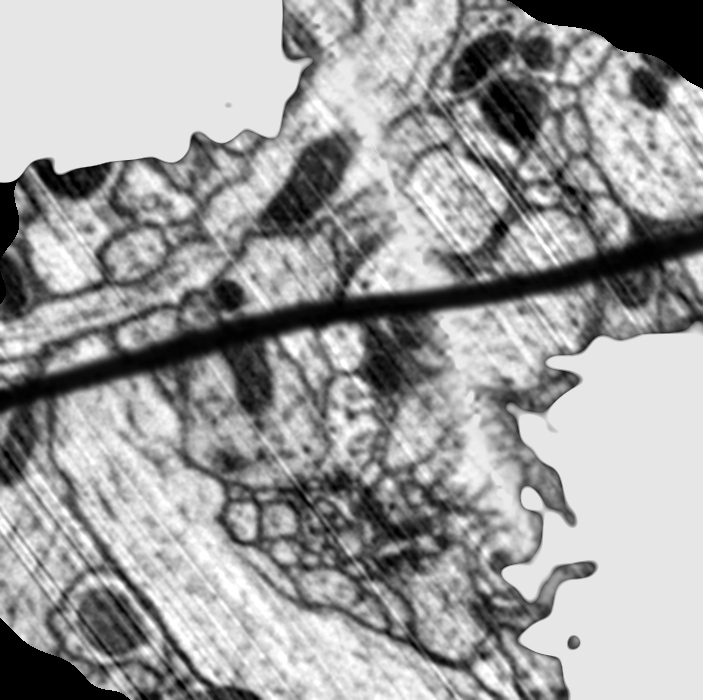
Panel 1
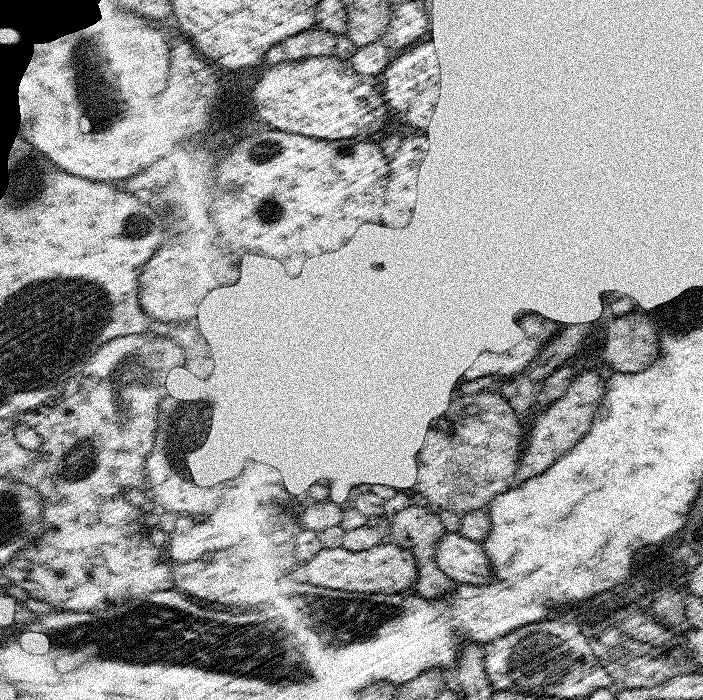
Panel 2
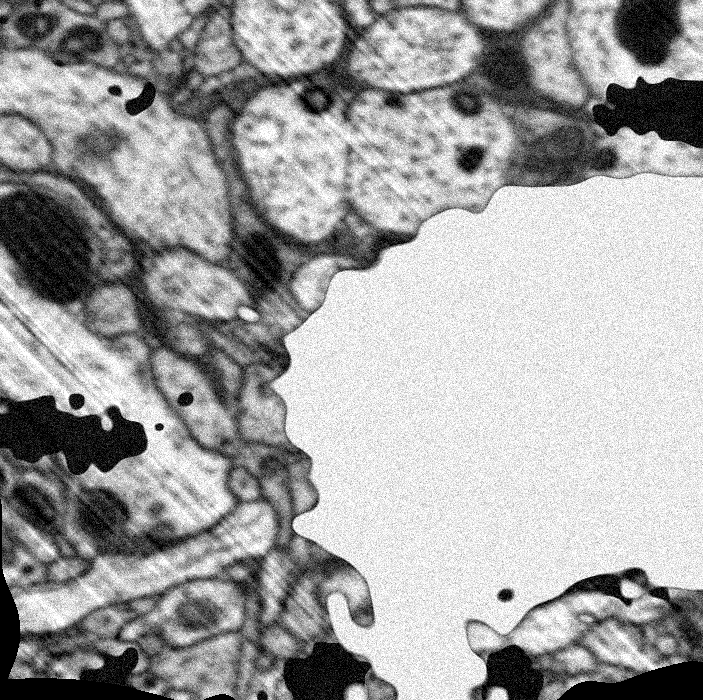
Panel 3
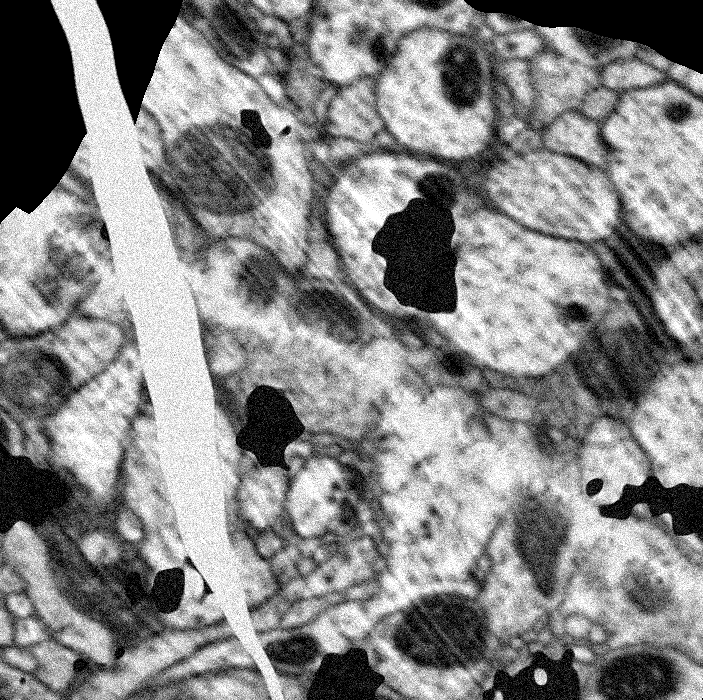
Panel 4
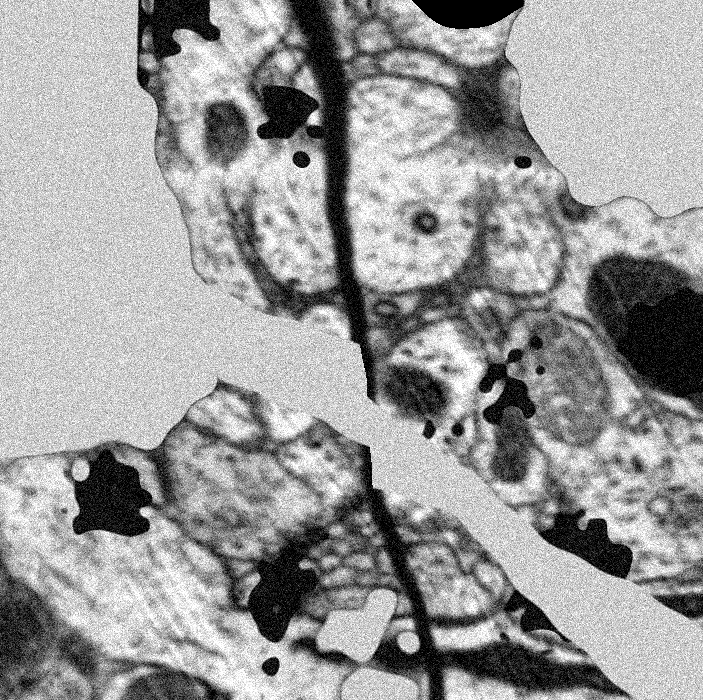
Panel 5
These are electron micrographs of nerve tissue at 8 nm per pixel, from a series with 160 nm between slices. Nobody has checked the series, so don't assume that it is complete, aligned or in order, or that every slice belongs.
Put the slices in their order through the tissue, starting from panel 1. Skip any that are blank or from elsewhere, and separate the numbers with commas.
1, 5, 2, 3, 4

